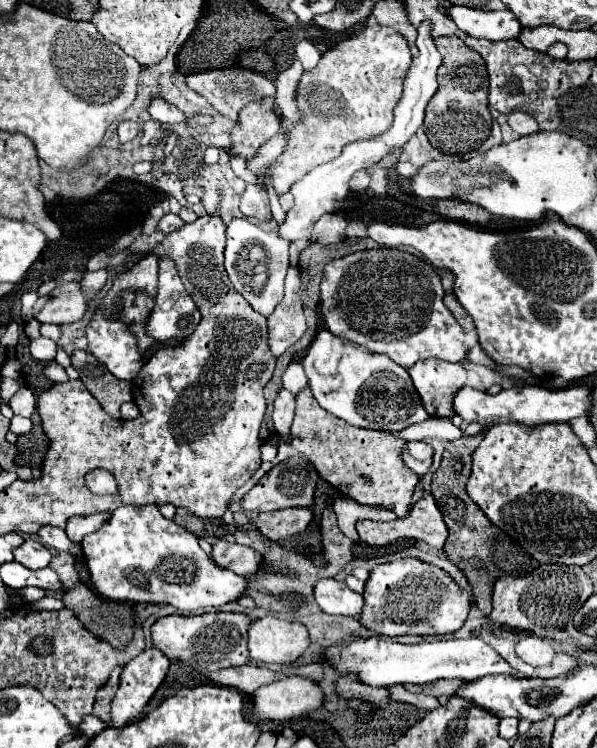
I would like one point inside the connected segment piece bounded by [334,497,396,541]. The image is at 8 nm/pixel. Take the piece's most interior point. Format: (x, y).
(349, 512)

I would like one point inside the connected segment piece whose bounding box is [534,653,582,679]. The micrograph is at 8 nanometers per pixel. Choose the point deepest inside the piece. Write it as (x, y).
(563, 664)

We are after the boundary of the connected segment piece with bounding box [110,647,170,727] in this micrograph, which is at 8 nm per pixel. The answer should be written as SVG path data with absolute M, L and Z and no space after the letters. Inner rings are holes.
M156 647L144 649L128 665L124 665L124 671L120 675L120 687L118 687L118 691L116 691L114 699L112 699L110 727L124 727L124 725L128 725L132 719L136 719L140 715L140 711L146 707L146 703L150 701L154 691L164 681L166 673L168 673L168 667L170 667L170 661Z

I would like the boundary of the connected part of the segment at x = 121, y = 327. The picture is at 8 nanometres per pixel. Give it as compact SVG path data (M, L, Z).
M98 309L86 327L86 337L90 341L90 353L102 361L114 377L132 381L138 375L142 357L138 355L136 339L124 323L104 319L104 311Z

